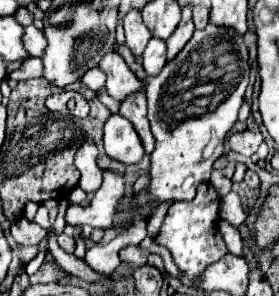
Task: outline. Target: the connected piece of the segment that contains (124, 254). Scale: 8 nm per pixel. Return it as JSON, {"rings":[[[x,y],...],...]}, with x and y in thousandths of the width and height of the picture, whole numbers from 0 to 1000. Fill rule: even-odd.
{"rings":[[[470,828],[470,834],[448,834],[448,841],[427,848],[434,882],[448,882],[448,889],[477,889],[477,895],[513,895],[513,889],[527,882],[527,861],[534,861],[534,848],[498,841],[491,828]]]}

